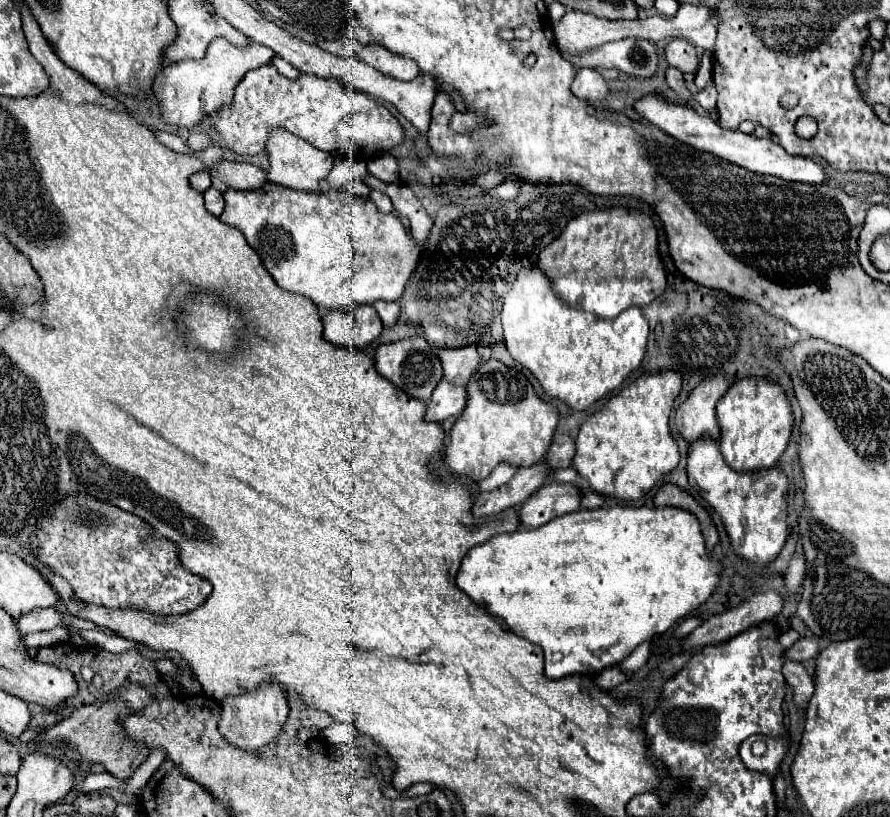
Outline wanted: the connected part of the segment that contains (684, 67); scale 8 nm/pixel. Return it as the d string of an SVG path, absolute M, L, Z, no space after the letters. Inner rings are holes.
M671 40L665 48L663 48L665 60L669 62L669 66L679 68L681 72L697 72L699 60L697 60L697 52L695 46L689 44L687 40Z

